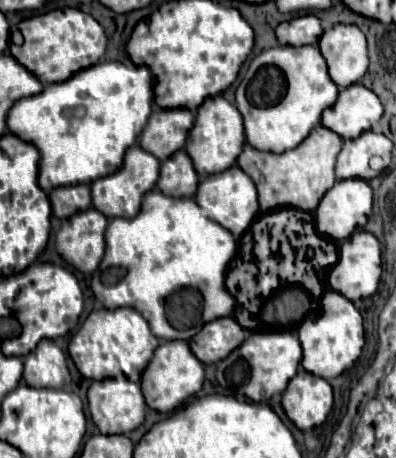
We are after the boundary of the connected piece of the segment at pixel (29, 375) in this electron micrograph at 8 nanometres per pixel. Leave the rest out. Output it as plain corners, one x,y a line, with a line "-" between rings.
40,340
26,358
26,384
32,388
62,388
70,372
64,352
52,340

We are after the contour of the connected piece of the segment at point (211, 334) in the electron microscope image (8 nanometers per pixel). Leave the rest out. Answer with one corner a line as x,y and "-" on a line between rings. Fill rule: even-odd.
230,316
222,320
212,320
190,340
190,348
200,362
212,364
224,360
234,348
238,348
246,338
246,330

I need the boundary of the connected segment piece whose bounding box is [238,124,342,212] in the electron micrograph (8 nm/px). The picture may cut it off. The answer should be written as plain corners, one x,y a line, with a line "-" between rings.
318,124
314,132
310,132
310,140
302,144
302,148
294,148
294,152
284,152
282,156
274,152
262,152
246,144
242,156
238,156
238,166
254,180
258,188
260,210
268,212
278,206
292,206
298,210
316,210
322,196
334,186
334,164
336,156
342,150
342,138

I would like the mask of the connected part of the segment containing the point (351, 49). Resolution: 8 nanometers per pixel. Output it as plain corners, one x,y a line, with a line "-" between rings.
354,24
332,26
322,34
318,48
328,62
330,78
340,88
360,82
368,70
366,38

